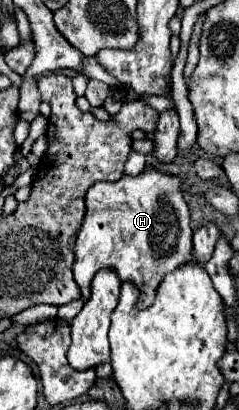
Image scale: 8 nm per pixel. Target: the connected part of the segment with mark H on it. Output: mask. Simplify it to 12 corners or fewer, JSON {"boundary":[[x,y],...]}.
{"boundary":[[159,168],[87,192],[73,276],[139,286],[193,258],[183,180]]}

